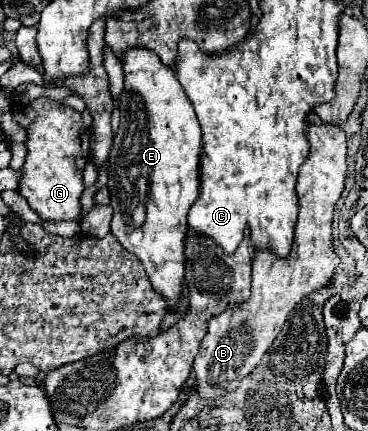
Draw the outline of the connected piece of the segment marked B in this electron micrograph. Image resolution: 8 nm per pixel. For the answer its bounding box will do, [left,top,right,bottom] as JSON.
[194,125,346,399]

